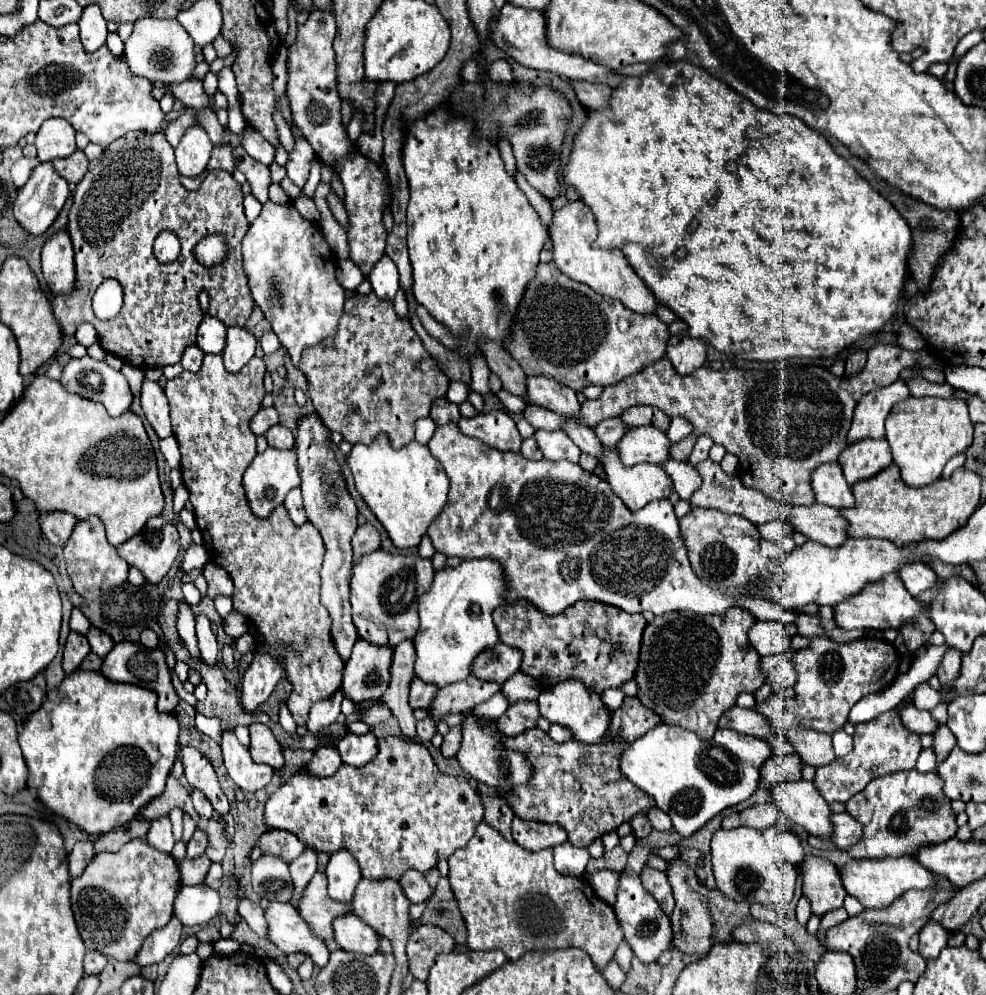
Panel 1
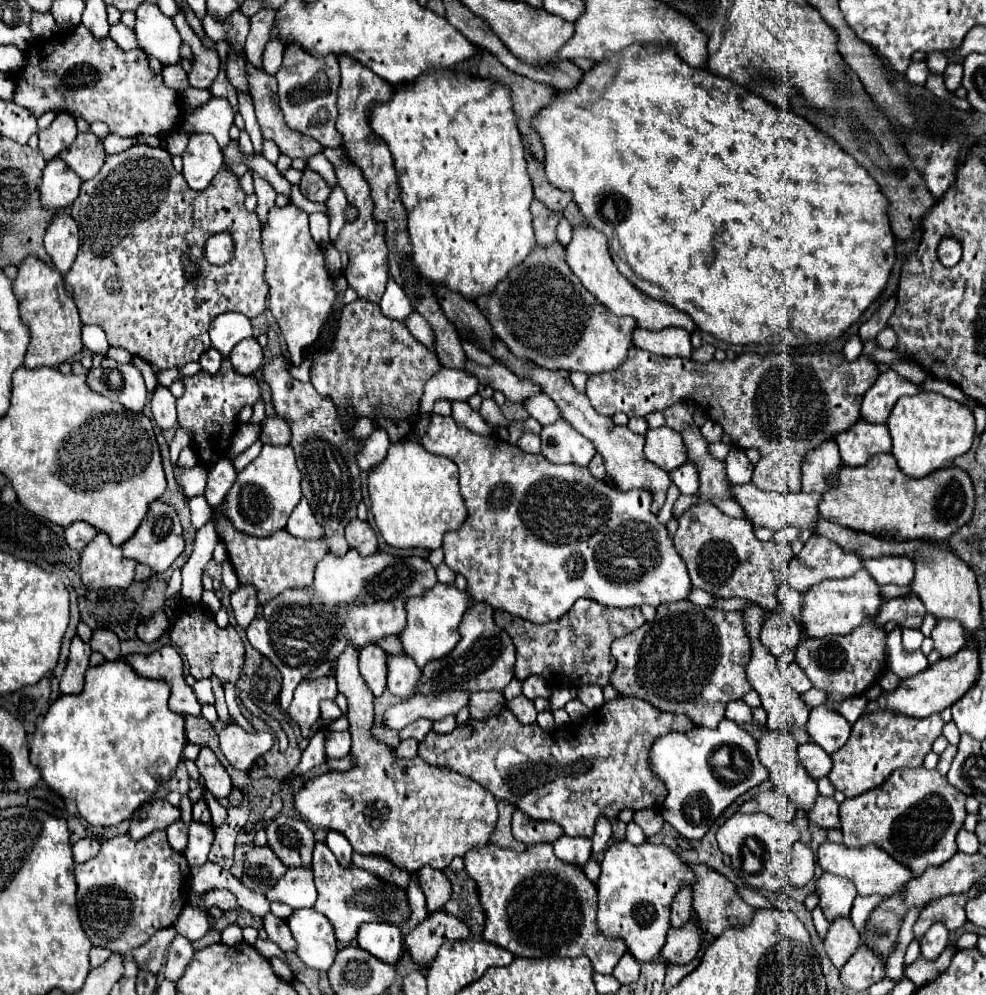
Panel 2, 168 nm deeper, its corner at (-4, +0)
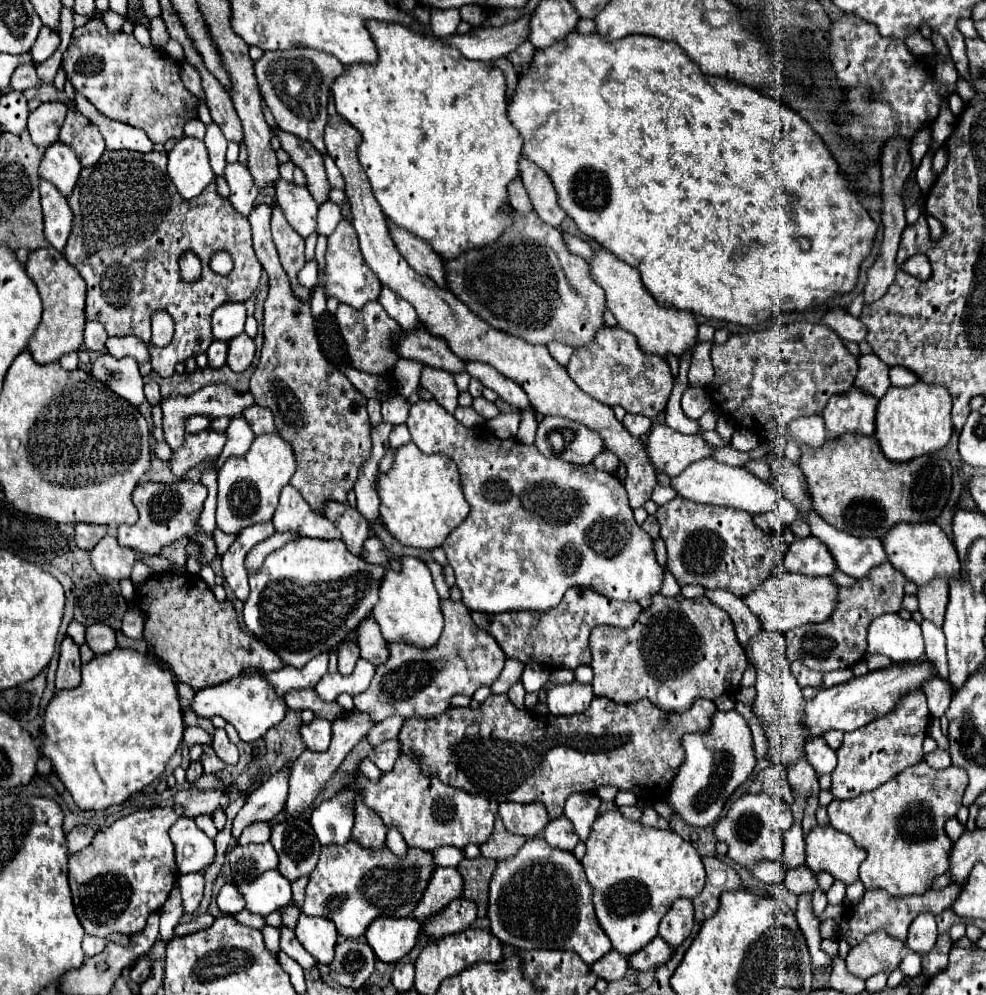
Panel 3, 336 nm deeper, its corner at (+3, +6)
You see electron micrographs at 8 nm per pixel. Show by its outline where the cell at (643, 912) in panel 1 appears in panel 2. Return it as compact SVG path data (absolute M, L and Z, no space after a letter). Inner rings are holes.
M627 839L611 843L605 849L601 861L601 875L597 879L597 927L607 939L623 939L627 951L637 961L653 961L663 945L671 927L669 913L671 903L681 885L693 885L697 881L691 867L679 859L679 855L649 841L633 845Z

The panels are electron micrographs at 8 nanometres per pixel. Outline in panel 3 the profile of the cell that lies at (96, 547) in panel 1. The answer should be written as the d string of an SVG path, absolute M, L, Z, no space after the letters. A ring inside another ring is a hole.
M114 535L102 537L96 547L90 551L92 567L106 579L128 579L132 565L136 561L136 553L132 549L126 549L118 545Z

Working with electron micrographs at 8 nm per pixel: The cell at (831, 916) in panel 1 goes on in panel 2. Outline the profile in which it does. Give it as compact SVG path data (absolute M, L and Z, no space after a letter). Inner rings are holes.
M835 919L829 927L829 933L823 941L825 953L829 955L831 963L841 971L841 965L847 963L847 959L855 953L855 949L861 945L861 935L853 927L851 919Z

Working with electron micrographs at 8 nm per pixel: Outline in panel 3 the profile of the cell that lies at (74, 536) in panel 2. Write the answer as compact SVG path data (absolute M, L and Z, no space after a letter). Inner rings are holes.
M90 523L74 525L74 541L80 549L86 549L86 551L90 551L106 533L110 533L110 529L102 525L90 525Z

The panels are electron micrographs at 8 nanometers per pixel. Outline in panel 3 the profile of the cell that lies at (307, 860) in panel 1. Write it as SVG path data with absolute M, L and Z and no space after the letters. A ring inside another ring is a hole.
M270 869L256 881L236 887L246 901L246 909L258 915L268 915L278 907L288 905L292 899L292 881L288 881L278 869Z

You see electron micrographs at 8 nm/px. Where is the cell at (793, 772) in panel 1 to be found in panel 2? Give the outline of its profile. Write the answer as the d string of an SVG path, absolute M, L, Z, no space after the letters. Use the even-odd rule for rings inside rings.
M805 743L799 747L799 759L801 763L805 765L807 773L813 777L813 779L821 779L821 777L827 777L831 767L833 767L833 761L831 761L831 755L827 755L821 747L817 747L815 743Z

